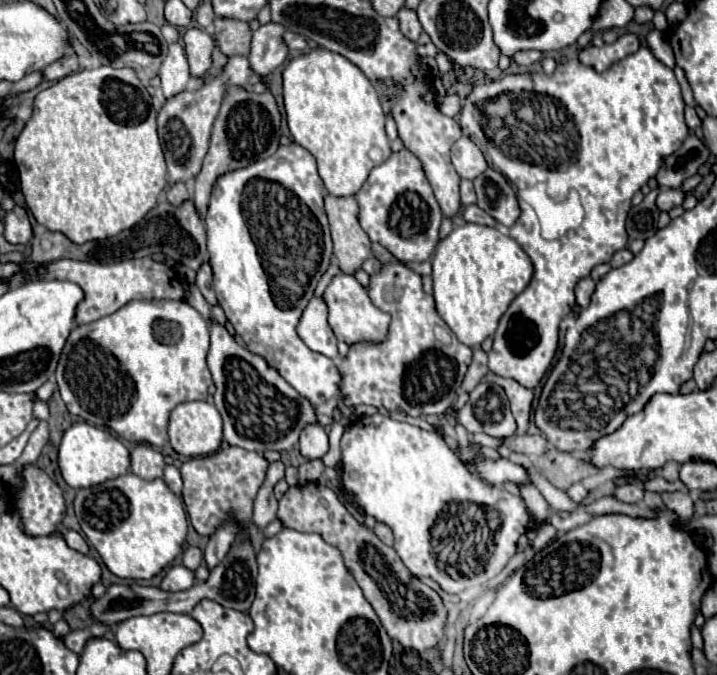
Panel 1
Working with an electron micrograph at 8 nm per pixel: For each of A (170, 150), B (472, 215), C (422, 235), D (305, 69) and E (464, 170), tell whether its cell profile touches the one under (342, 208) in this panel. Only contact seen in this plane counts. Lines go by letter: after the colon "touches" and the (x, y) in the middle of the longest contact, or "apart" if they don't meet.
A: apart
B: apart
C: touches (359, 220)
D: touches (340, 196)
E: apart

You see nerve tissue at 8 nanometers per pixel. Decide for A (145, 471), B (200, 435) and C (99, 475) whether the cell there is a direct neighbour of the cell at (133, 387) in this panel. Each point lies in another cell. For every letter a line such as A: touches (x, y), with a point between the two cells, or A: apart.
A: touches (147, 444)
B: touches (174, 408)
C: touches (104, 429)

